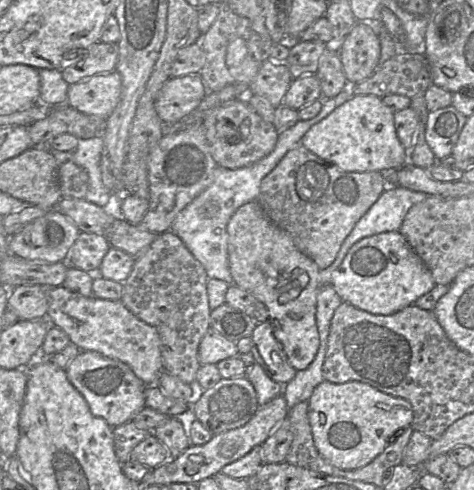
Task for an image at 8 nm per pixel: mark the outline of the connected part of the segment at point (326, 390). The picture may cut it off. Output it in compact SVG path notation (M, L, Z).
M324 380L317 385L308 400L308 419L314 445L322 458L342 470L354 470L369 464L396 434L411 427L413 409L408 400L381 392L364 382L336 384Z

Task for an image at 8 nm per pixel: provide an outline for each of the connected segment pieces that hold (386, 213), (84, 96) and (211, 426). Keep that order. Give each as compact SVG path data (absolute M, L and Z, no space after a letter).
M387 187L344 240L333 263L319 271L319 286L330 284L332 273L340 266L355 243L373 235L399 231L408 211L423 202L427 196L425 193L405 188Z
M114 70L69 85L66 105L87 115L107 118L118 105L121 93L121 76Z
M244 375L221 378L213 387L196 392L190 416L200 421L214 436L244 426L254 416L258 408L255 388Z

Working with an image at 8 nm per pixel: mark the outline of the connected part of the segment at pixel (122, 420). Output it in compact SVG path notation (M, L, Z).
M81 351L65 370L68 380L84 397L91 413L104 419L112 428L132 421L145 407L144 391L147 386L127 364L119 360L94 351Z

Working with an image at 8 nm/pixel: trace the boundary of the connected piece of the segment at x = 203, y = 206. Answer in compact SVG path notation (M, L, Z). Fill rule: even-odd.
M346 83L345 88L337 94L335 97L322 100L322 107L319 113L309 120L298 120L293 126L283 129L278 133L278 139L274 149L264 158L259 161L239 169L227 169L221 166L217 166L212 183L202 191L191 203L189 203L182 211L178 213L171 229L184 243L187 249L191 252L196 260L198 260L204 267L207 277L209 279L214 278L222 280L230 285L234 284L228 262L228 240L227 240L227 224L235 213L235 211L242 205L256 201L260 185L264 177L266 177L285 156L285 154L294 146L300 144L303 135L314 124L325 118L335 108L349 100L352 96L352 85L357 83Z

